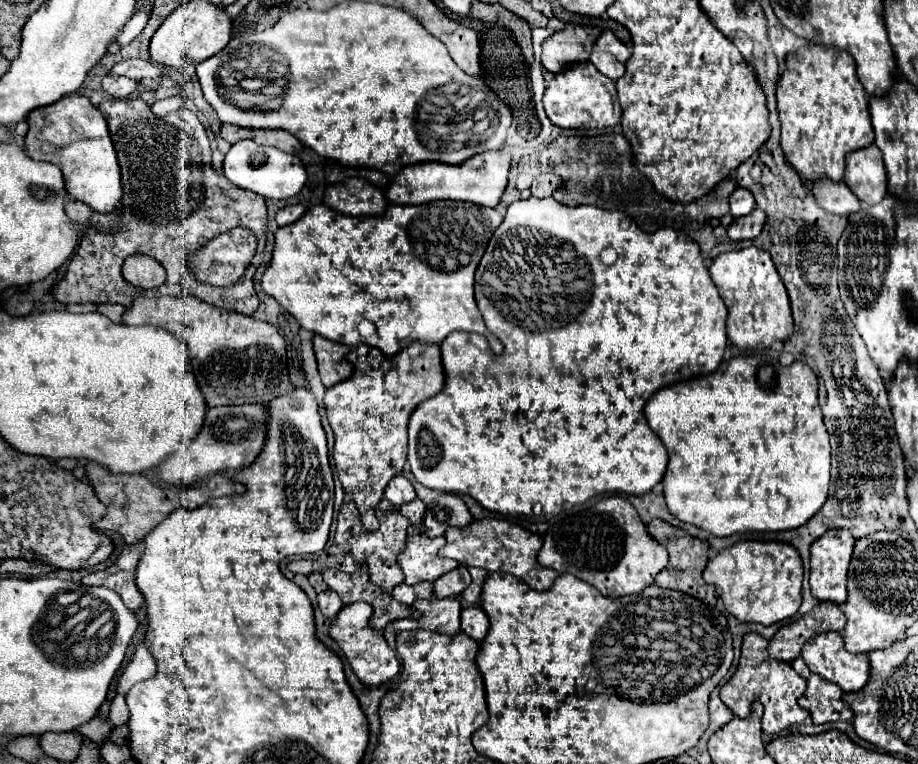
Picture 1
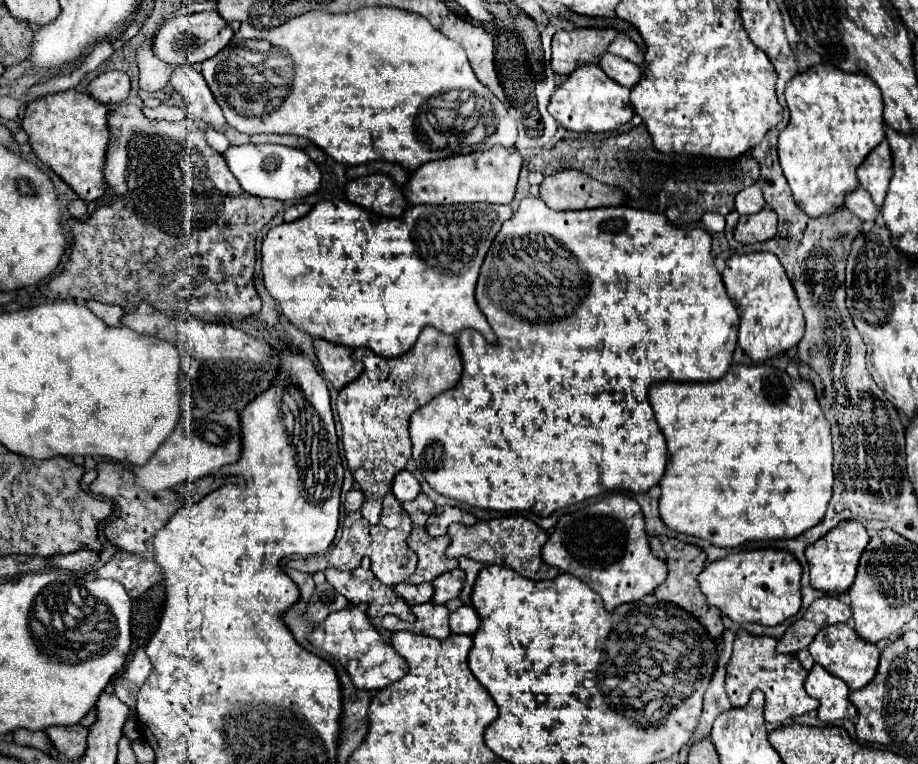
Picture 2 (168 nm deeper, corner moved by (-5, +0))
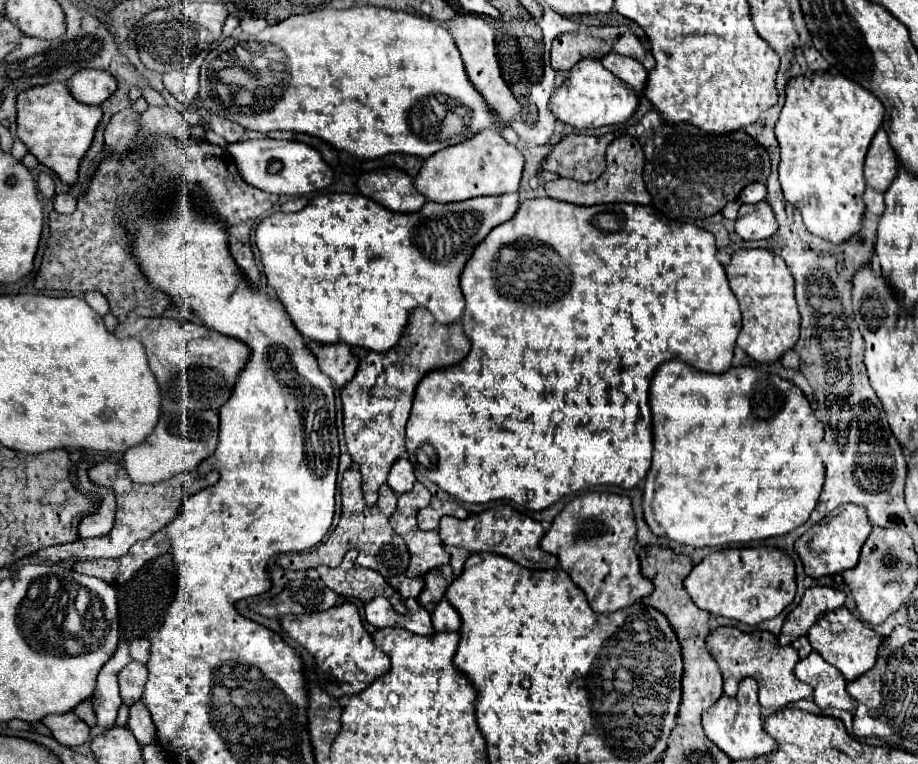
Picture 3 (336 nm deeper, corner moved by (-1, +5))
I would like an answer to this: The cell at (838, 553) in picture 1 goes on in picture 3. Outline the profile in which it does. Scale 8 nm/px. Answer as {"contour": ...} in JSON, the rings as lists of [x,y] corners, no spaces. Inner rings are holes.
{"contour":[[[840,505],[830,511],[820,523],[810,527],[794,545],[798,557],[804,563],[804,571],[808,577],[822,577],[842,573],[858,563],[860,549],[868,539],[872,525],[868,521],[866,509],[860,505]]]}

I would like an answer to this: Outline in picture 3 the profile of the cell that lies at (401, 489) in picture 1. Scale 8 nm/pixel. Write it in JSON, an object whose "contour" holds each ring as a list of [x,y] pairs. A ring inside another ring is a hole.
{"contour":[[[398,459],[394,461],[390,473],[388,473],[388,485],[400,495],[400,493],[406,493],[406,491],[412,491],[414,487],[414,469],[412,469],[412,463],[408,459]]]}

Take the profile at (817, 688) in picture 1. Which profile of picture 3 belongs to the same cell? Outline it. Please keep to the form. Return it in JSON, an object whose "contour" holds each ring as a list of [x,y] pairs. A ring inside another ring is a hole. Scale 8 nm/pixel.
{"contour":[[[812,651],[808,657],[800,659],[796,669],[796,677],[808,685],[814,687],[814,703],[820,709],[844,709],[844,711],[856,711],[856,699],[852,699],[846,691],[846,679],[844,675],[826,663],[820,653]]]}

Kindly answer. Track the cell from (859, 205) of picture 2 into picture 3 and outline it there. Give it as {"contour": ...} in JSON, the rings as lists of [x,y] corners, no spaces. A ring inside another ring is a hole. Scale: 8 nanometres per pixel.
{"contour":[[[872,187],[866,189],[866,195],[864,195],[864,203],[868,207],[870,213],[876,213],[876,215],[882,215],[884,213],[884,195]]]}

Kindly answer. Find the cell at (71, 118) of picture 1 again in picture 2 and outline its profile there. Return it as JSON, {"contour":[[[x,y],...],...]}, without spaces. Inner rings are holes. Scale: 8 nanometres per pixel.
{"contour":[[[64,90],[42,96],[26,106],[22,128],[30,136],[30,146],[40,162],[52,168],[84,202],[100,200],[106,192],[104,164],[110,144],[108,110],[86,92]]]}

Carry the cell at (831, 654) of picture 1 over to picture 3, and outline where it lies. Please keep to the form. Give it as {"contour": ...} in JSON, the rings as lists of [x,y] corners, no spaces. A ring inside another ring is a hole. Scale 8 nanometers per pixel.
{"contour":[[[838,607],[830,613],[826,613],[824,617],[820,617],[808,631],[808,639],[810,645],[836,669],[842,671],[842,675],[848,681],[858,679],[860,675],[864,675],[866,671],[870,671],[876,663],[876,651],[880,647],[880,635],[864,621],[856,619],[846,607]]]}

